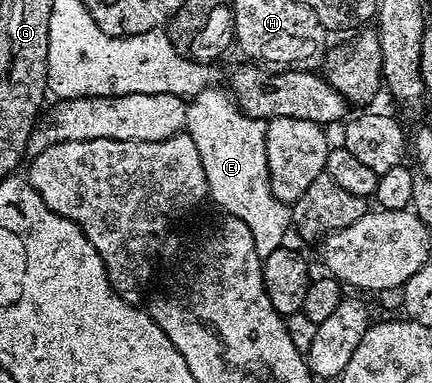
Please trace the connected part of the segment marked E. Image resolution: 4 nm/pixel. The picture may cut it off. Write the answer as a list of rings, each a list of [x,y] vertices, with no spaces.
[[[215,89],[203,90],[187,102],[185,133],[197,144],[210,201],[215,201],[224,215],[241,220],[253,232],[253,244],[257,244],[259,257],[264,259],[284,245],[283,237],[293,226],[291,206],[273,196],[265,156],[267,122],[246,114],[226,89]]]

